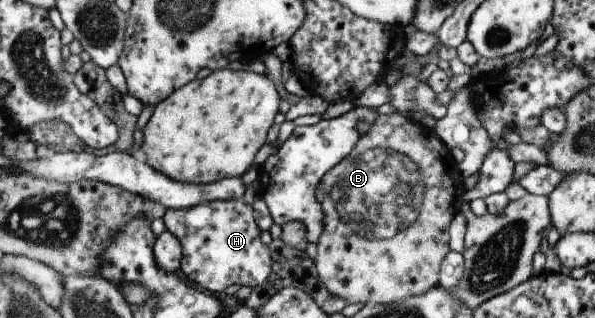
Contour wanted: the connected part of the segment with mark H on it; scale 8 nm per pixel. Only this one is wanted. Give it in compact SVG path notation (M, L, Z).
M242 199L198 202L188 209L167 209L161 218L165 230L180 244L180 271L203 291L220 293L233 283L253 288L267 280L271 270L269 249L258 238L261 231L254 221L251 205Z

